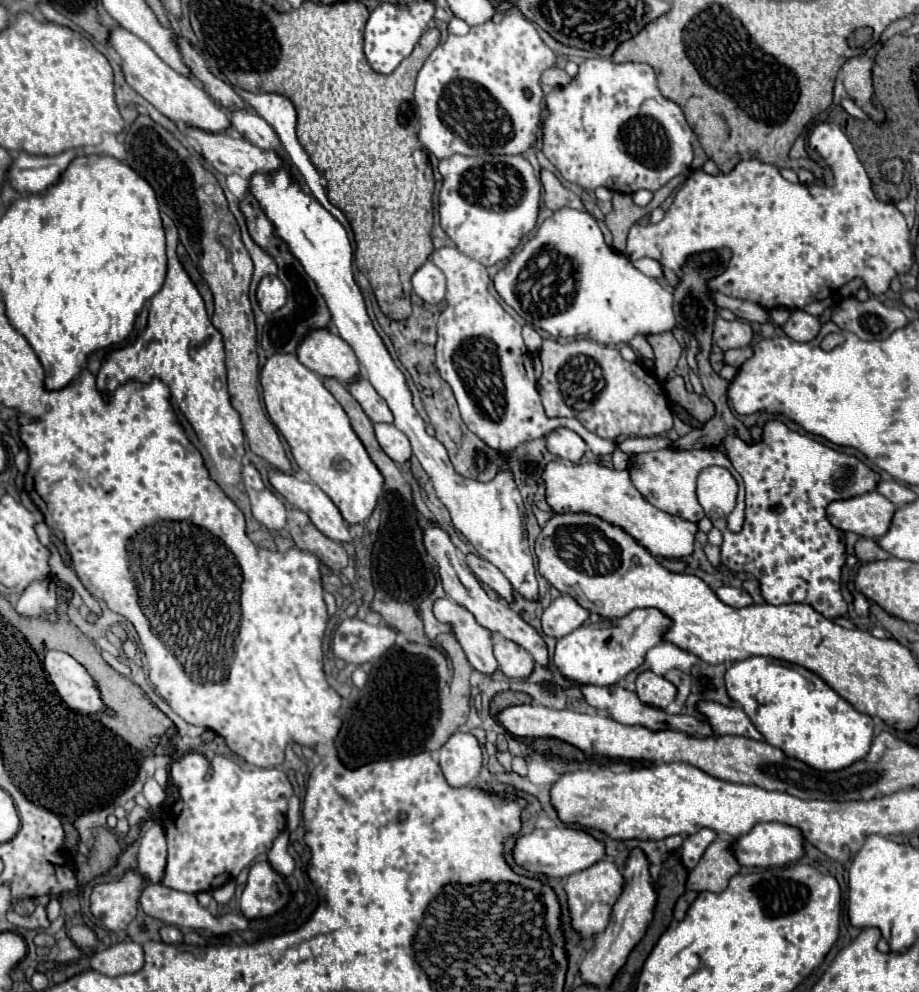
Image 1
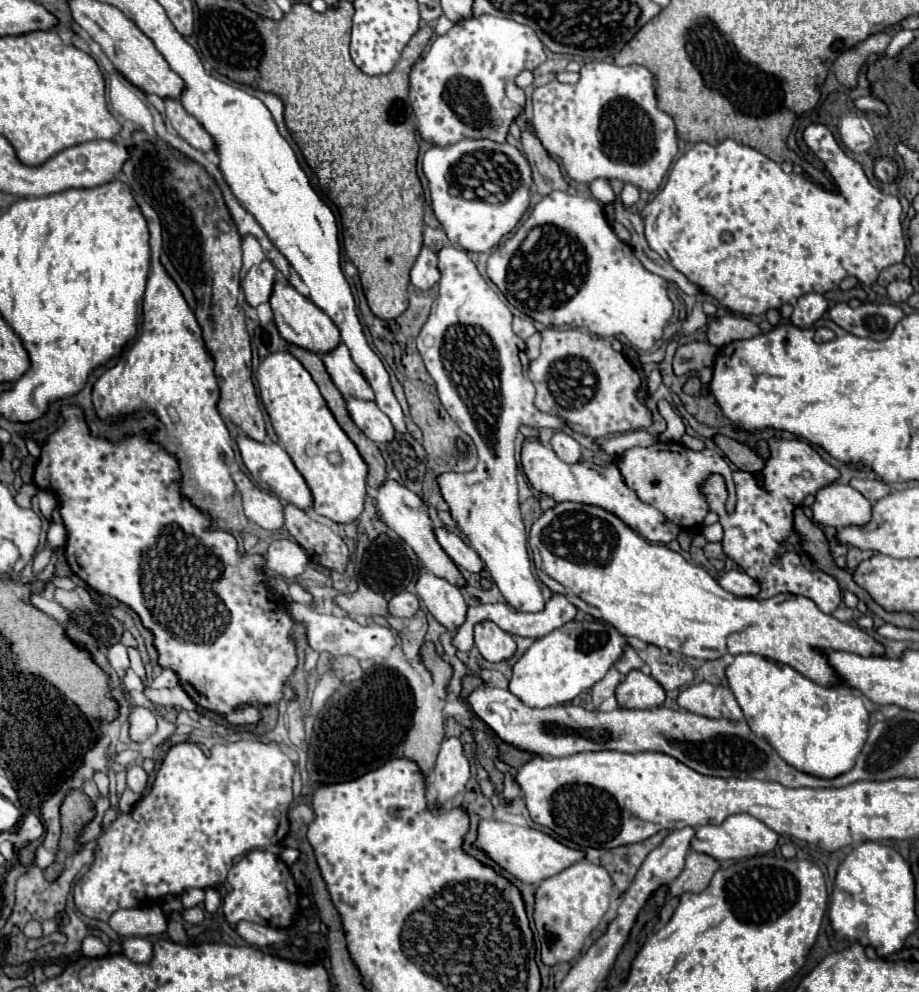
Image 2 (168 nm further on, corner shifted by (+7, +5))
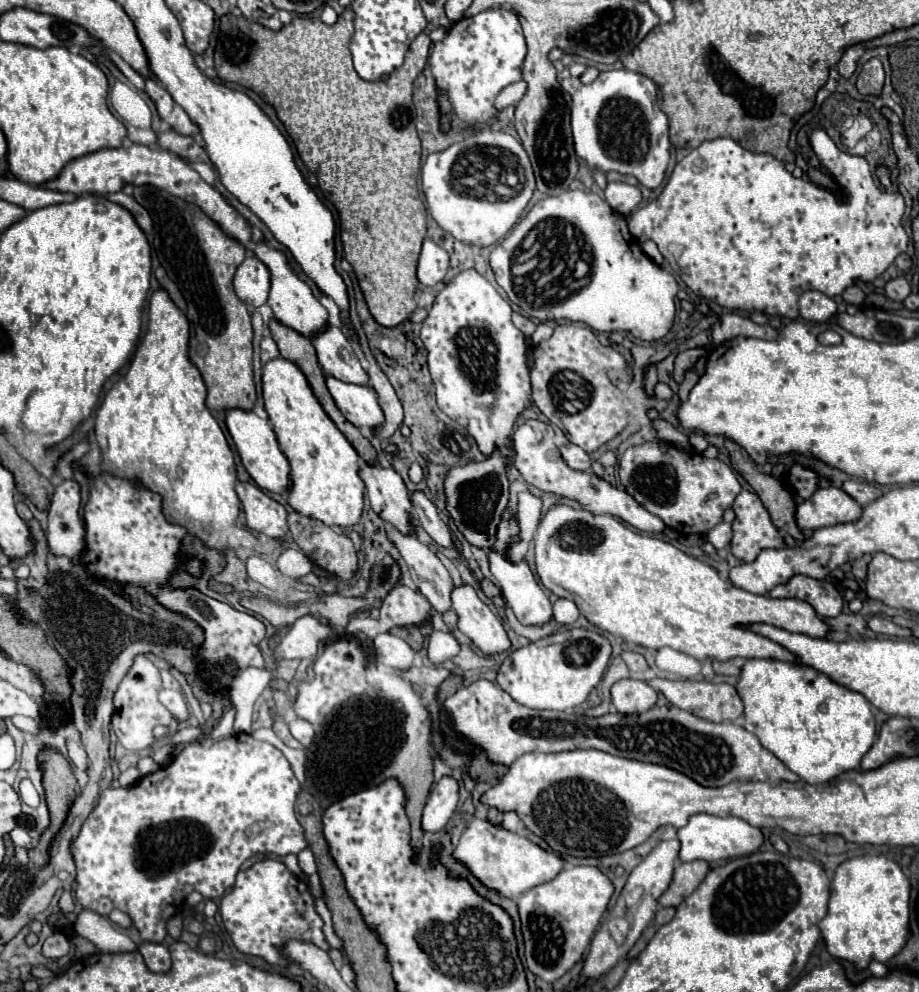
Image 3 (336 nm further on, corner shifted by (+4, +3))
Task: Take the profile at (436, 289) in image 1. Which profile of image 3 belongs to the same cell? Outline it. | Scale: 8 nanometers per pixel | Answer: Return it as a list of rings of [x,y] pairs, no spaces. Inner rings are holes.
[[[426,238],[422,244],[420,258],[418,258],[418,280],[420,280],[420,284],[424,284],[424,286],[438,284],[446,276],[448,264],[450,264],[448,252],[442,246],[438,246]]]

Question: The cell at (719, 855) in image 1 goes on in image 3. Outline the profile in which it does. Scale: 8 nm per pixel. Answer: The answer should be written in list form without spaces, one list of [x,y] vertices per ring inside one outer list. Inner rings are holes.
[[[702,860],[678,862],[674,868],[674,878],[668,890],[658,898],[658,904],[676,908],[684,898],[688,898],[696,890],[696,886],[704,880],[706,872],[708,872],[708,864]]]

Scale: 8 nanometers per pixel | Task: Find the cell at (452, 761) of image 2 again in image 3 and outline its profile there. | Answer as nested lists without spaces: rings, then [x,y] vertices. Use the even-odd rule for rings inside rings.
[[[446,776],[428,796],[428,802],[422,812],[422,830],[424,832],[442,830],[448,824],[450,816],[454,814],[456,806],[458,806],[458,782]]]

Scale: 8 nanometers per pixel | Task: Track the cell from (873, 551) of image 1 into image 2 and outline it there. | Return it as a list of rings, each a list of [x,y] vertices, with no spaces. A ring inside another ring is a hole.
[[[849,548],[849,552],[847,552],[847,566],[853,570],[859,562],[863,562],[863,560],[867,560],[867,558],[871,558],[873,556],[873,552],[871,550],[859,550],[859,548]]]

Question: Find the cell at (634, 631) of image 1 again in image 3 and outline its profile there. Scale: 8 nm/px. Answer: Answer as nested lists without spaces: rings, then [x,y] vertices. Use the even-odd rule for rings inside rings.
[[[584,628],[560,630],[538,642],[530,642],[506,656],[496,682],[518,704],[534,710],[568,710],[582,704],[598,686],[612,654],[610,642],[598,632]]]

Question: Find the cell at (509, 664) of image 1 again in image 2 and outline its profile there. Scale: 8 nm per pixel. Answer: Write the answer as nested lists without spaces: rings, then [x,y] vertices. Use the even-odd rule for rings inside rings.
[[[493,622],[477,624],[477,628],[475,628],[475,646],[479,648],[481,656],[487,662],[503,662],[503,660],[511,658],[517,650],[517,644],[511,638],[511,634],[503,632]]]

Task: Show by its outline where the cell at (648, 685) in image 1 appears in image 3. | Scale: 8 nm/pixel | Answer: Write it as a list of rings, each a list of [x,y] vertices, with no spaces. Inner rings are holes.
[[[620,680],[612,686],[612,704],[620,714],[640,714],[650,710],[658,700],[656,690],[652,690],[642,680]]]

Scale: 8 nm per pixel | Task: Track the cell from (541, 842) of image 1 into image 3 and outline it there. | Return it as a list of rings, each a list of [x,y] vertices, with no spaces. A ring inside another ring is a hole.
[[[470,818],[452,856],[460,864],[464,864],[486,888],[496,890],[500,896],[506,898],[518,898],[530,888],[552,880],[564,864],[558,856],[538,848],[528,838],[522,838],[514,832],[504,830],[502,826],[494,826],[488,820],[480,818]]]

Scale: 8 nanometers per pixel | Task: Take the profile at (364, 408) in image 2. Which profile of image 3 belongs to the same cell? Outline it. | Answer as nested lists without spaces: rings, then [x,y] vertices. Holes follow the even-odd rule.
[[[324,374],[324,380],[338,410],[348,422],[352,422],[358,428],[360,426],[374,428],[384,422],[384,414],[372,388],[360,384],[348,384],[330,374]]]

